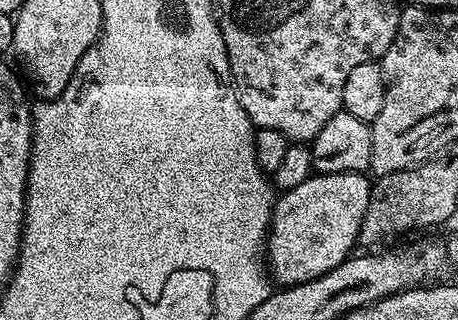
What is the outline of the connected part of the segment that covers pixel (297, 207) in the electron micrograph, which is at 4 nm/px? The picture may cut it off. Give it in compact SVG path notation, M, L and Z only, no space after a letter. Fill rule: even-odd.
M322 172L309 176L307 182L295 186L295 190L281 192L273 206L273 218L264 246L268 275L281 286L302 284L335 270L335 266L348 260L354 251L353 243L356 245L361 235L370 187L371 180L365 172Z

